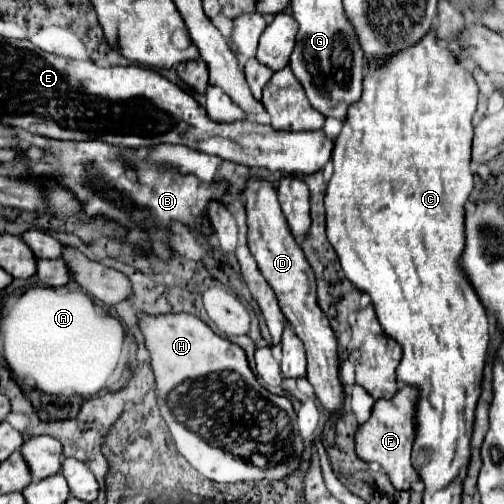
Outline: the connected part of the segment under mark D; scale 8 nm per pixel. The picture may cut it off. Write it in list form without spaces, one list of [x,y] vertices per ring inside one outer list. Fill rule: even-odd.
[[[259,178],[249,180],[247,190],[247,224],[249,224],[249,250],[253,258],[259,264],[261,274],[277,294],[279,306],[287,320],[291,322],[291,328],[299,336],[299,340],[305,344],[307,350],[307,380],[315,390],[317,400],[329,414],[337,414],[343,410],[345,402],[345,390],[339,380],[339,356],[337,356],[337,338],[331,330],[329,320],[321,312],[317,304],[317,284],[313,270],[309,268],[309,262],[305,260],[305,254],[301,252],[301,246],[293,236],[289,234],[289,224],[285,224],[285,216],[281,216],[281,208],[277,204],[277,192],[275,188]]]

